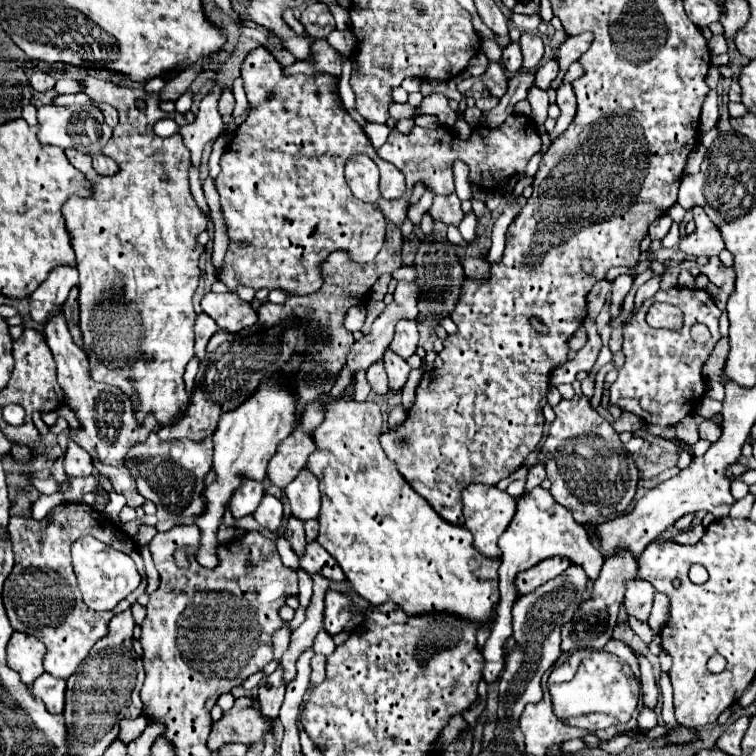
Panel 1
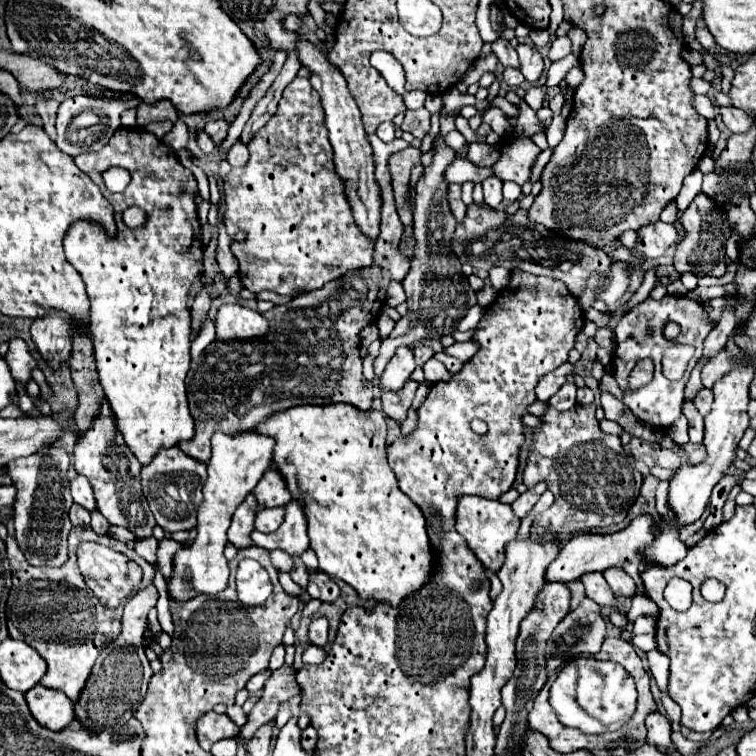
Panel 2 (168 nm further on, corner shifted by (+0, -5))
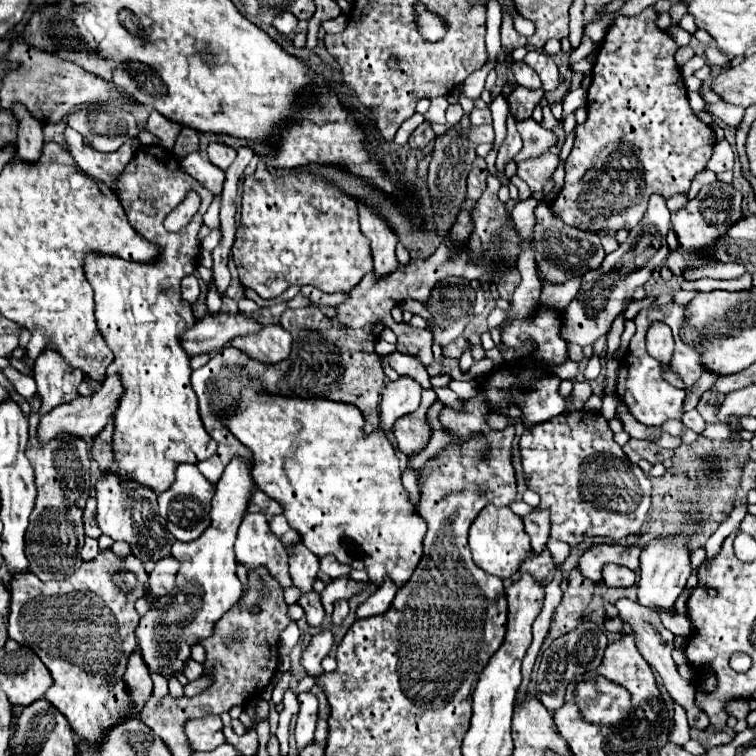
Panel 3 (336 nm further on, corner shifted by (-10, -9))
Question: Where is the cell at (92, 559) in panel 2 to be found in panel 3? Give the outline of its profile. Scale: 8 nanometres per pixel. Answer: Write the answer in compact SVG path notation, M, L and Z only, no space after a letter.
M116 571L116 573L112 575L112 579L114 579L114 583L118 583L118 587L120 587L124 593L132 591L132 589L136 587L136 583L138 583L138 579L136 579L136 575L134 575L132 571Z

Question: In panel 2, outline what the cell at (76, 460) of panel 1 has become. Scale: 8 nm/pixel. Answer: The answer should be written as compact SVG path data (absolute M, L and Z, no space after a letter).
M82 475L70 481L70 491L72 491L76 505L82 505L90 513L96 509L96 501L92 499L92 485Z

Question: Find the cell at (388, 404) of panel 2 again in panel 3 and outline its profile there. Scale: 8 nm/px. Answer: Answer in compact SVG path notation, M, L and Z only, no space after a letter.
M422 389L422 401L420 407L410 413L404 415L402 419L398 419L398 423L394 425L394 435L398 441L398 449L402 453L420 453L428 439L430 439L430 427L426 425L426 409L436 401L436 393L434 389Z

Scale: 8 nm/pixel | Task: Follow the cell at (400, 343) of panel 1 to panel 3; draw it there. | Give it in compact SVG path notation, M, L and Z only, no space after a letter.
M400 375L396 381L388 381L382 389L380 401L380 429L388 431L394 421L406 413L412 413L420 405L420 383L408 375Z

